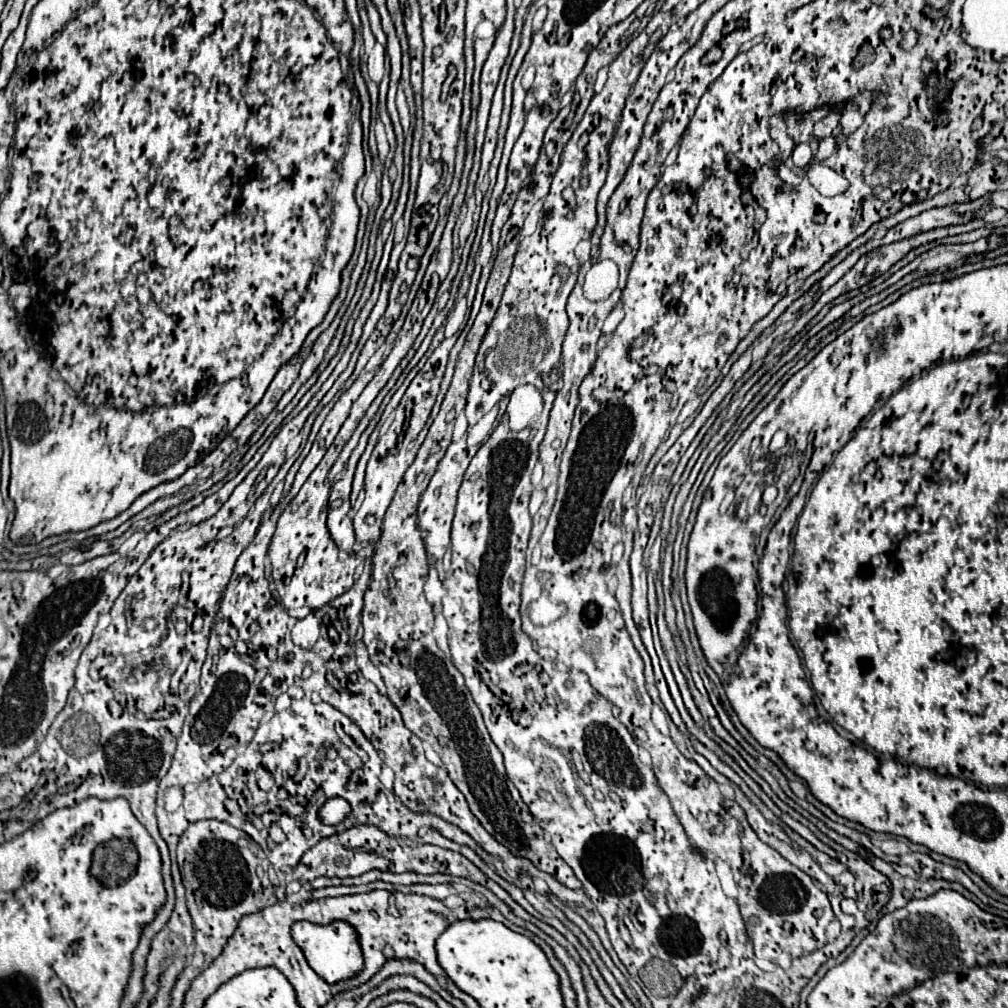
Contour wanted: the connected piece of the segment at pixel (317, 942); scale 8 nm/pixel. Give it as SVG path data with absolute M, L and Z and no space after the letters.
M336 920L328 926L320 926L320 924L312 924L312 922L296 922L292 926L292 938L304 952L312 970L316 970L316 974L320 974L320 978L324 978L328 984L336 984L340 980L352 978L364 966L356 930L352 924L348 924L344 920Z

